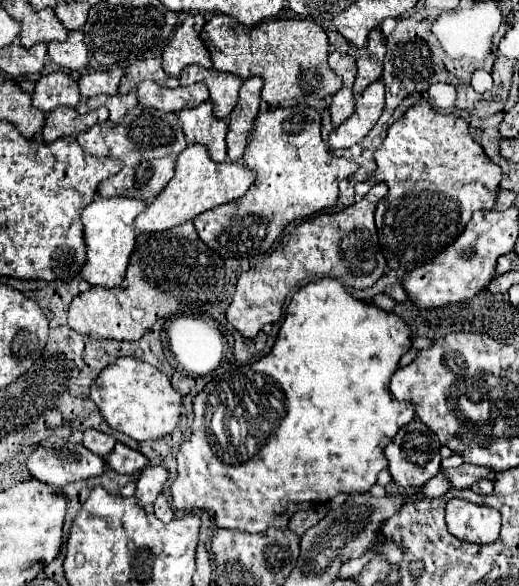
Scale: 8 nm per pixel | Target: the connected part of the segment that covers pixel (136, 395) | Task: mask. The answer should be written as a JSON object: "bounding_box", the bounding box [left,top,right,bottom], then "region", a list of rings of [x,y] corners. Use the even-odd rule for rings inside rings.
{"bounding_box":[91,357,181,441],"region":[[[119,357],[113,365],[105,367],[91,385],[91,399],[99,405],[103,419],[113,429],[137,441],[169,435],[181,419],[181,393],[173,389],[169,377],[157,367],[135,357]]]}

